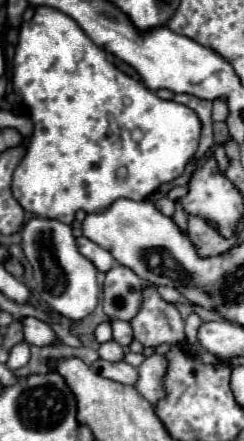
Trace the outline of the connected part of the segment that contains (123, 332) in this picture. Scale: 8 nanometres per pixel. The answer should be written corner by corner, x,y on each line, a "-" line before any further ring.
111,320
111,328
113,328
113,340
119,342
121,346
129,346
129,342
133,340
133,330
131,330
129,322

